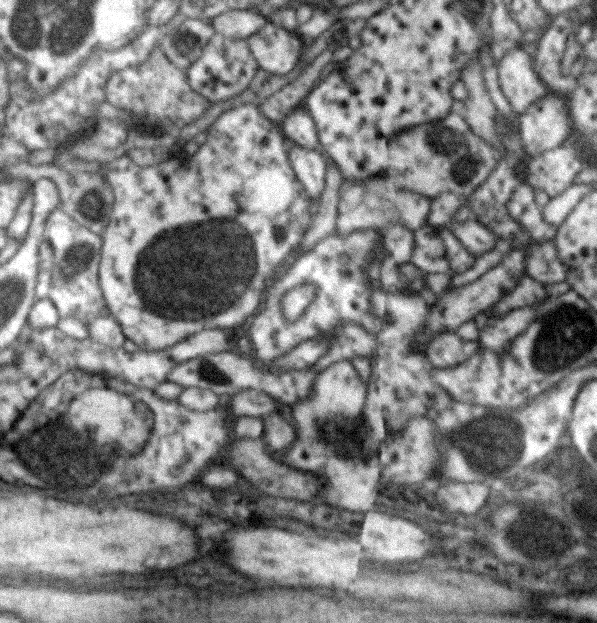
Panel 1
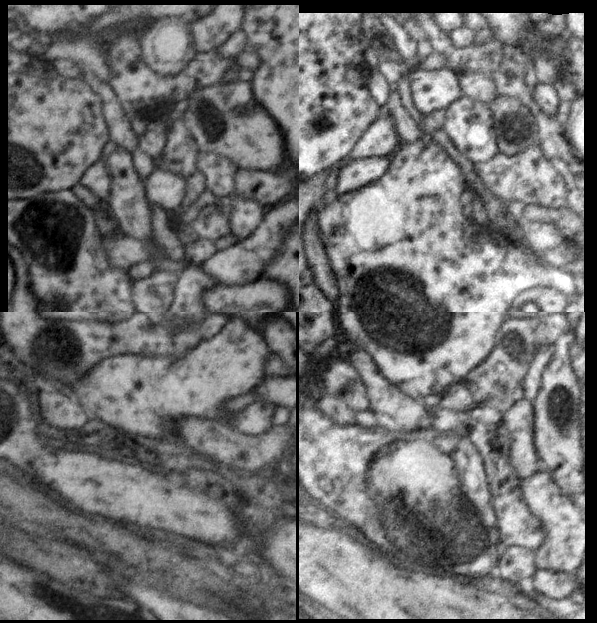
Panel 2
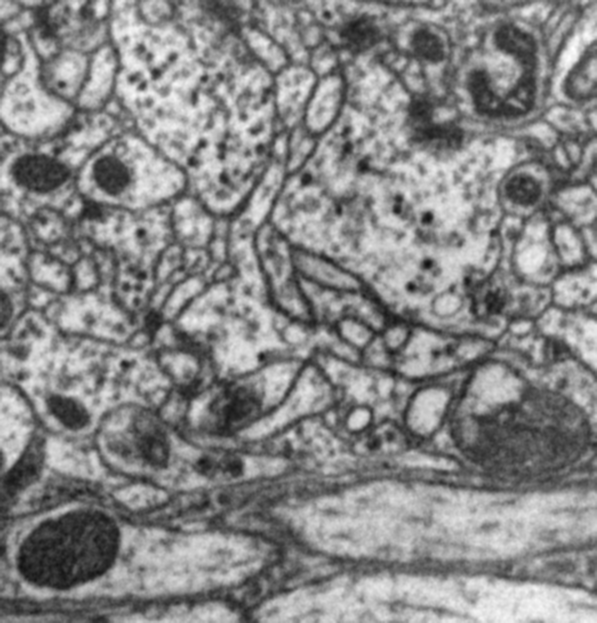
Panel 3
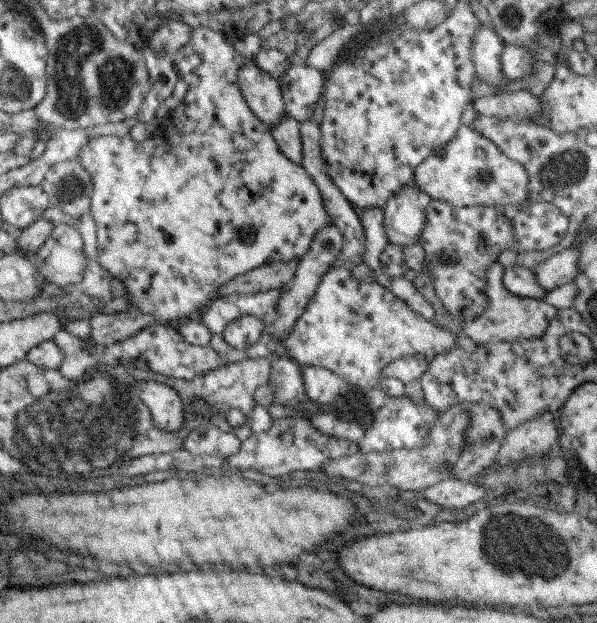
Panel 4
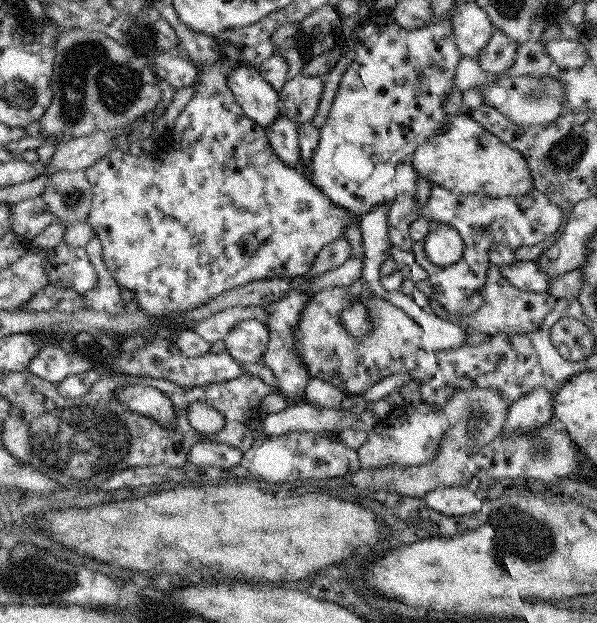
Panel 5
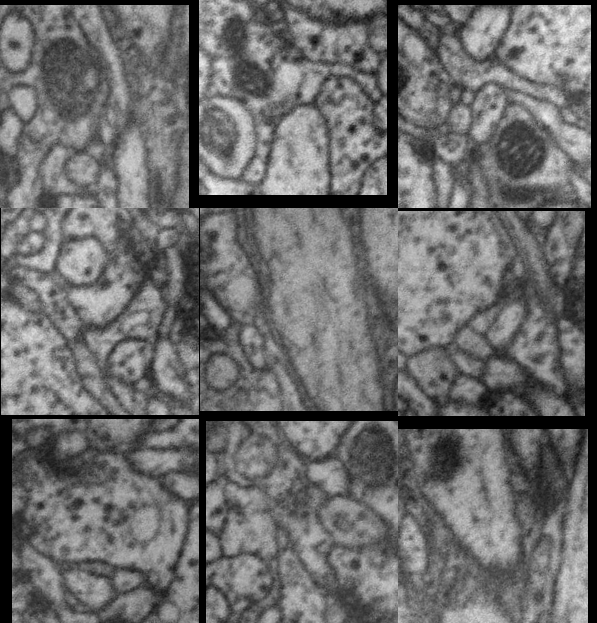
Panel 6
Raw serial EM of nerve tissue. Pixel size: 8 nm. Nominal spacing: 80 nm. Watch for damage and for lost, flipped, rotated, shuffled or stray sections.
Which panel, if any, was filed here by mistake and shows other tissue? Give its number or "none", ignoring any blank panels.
none

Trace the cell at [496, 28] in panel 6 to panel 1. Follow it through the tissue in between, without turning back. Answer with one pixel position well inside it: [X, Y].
[311, 169]

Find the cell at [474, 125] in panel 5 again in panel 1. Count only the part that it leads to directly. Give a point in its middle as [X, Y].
[443, 158]

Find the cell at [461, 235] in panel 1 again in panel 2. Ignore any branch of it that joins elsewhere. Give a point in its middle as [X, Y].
[167, 189]

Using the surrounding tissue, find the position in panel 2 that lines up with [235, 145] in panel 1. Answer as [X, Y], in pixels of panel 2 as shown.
[424, 191]

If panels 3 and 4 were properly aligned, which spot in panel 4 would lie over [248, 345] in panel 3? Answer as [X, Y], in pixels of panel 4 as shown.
[348, 345]

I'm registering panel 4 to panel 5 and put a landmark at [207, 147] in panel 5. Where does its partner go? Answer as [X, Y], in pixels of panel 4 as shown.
[203, 137]

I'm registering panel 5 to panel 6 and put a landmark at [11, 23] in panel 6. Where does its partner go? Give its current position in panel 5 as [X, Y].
[150, 400]

